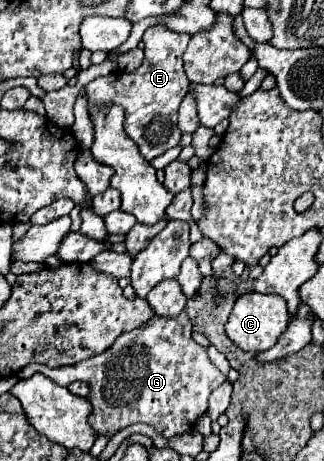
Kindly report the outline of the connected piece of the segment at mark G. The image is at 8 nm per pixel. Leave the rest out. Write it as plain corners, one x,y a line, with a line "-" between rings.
186,312
176,318
152,318
142,328
122,334
114,346
94,358
58,370
30,364
20,370
18,376
30,378
40,372
50,376
56,384
86,380
90,386
88,400
94,406
90,426
100,436
112,438
122,428
144,422
162,438
172,440
194,426
196,418
206,412
210,394
226,380
226,376
210,362
206,348
196,344
190,334
192,324

